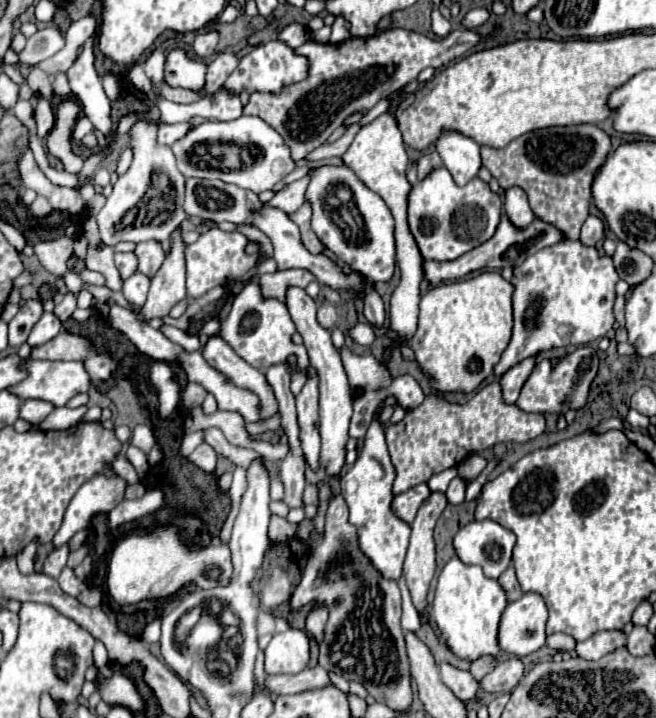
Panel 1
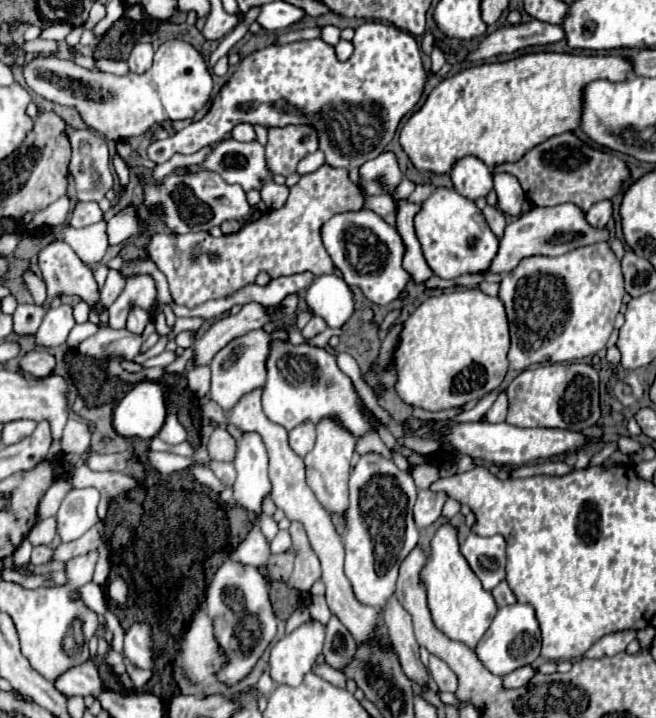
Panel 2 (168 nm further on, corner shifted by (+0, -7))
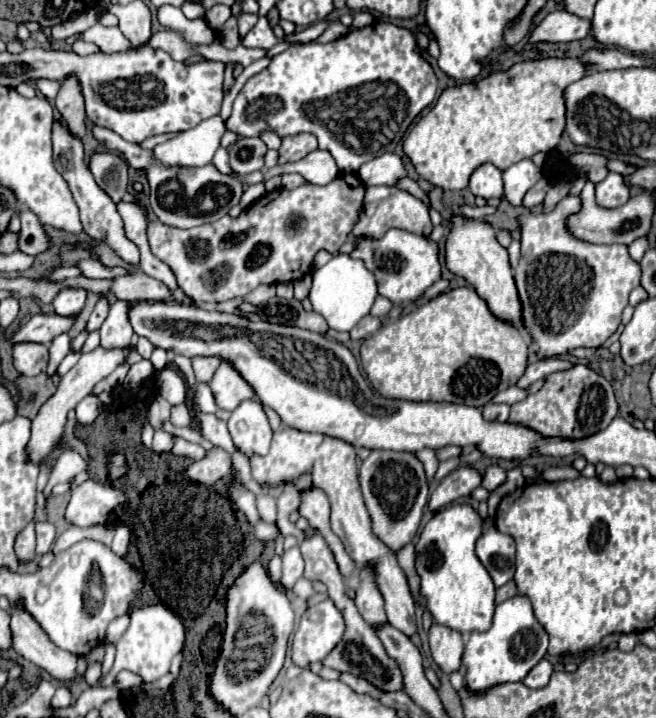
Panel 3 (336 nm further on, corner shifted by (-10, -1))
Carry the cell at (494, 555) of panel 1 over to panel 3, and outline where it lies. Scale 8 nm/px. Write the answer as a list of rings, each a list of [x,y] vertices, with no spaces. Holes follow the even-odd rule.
[[[496,527],[484,529],[484,533],[476,541],[476,555],[494,579],[496,587],[502,587],[514,577],[516,541],[508,533],[498,531]]]

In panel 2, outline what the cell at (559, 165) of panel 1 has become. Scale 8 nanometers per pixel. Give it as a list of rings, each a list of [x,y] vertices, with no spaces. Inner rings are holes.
[[[574,133],[550,137],[526,153],[518,163],[506,163],[494,169],[494,173],[498,171],[506,171],[518,177],[532,205],[560,205],[570,201],[576,203],[582,211],[588,211],[596,201],[618,195],[624,183],[630,179],[630,169],[622,159],[610,151],[598,151],[584,145]]]

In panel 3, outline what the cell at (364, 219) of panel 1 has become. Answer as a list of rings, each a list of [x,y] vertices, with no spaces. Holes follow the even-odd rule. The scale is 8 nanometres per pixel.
[[[390,229],[380,239],[356,239],[356,249],[350,253],[352,259],[364,261],[368,271],[374,273],[378,283],[378,293],[386,299],[390,299],[394,305],[400,305],[404,301],[418,299],[426,287],[430,287],[434,281],[440,279],[440,261],[438,261],[438,245],[432,241],[426,241],[422,235],[404,231],[404,229]]]

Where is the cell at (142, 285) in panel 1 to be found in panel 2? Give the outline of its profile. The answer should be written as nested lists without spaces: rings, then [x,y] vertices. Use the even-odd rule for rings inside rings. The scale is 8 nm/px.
[[[134,309],[134,313],[130,313],[130,317],[128,317],[126,329],[130,333],[134,333],[134,335],[142,335],[144,329],[146,329],[146,325],[148,325],[148,311]]]

